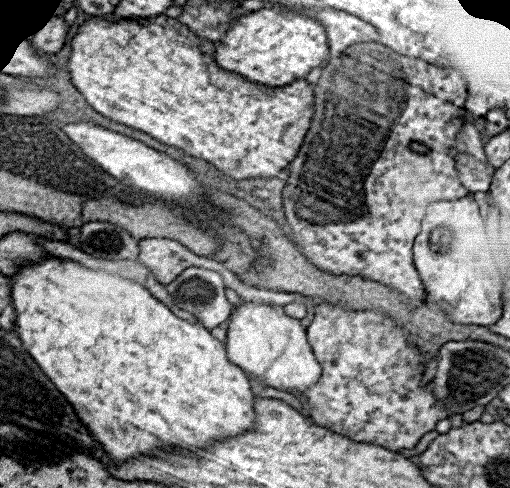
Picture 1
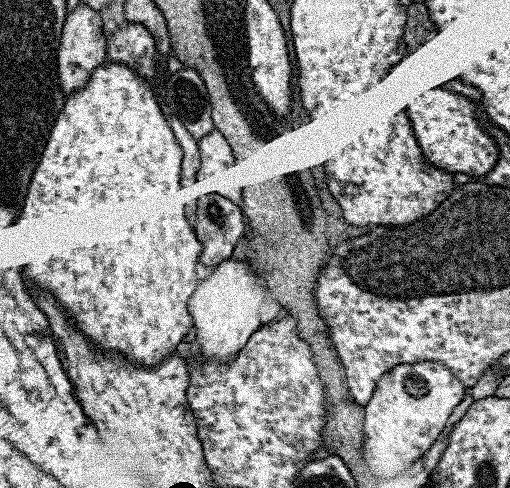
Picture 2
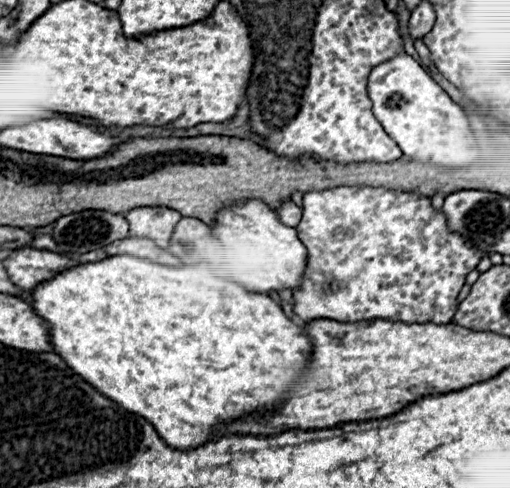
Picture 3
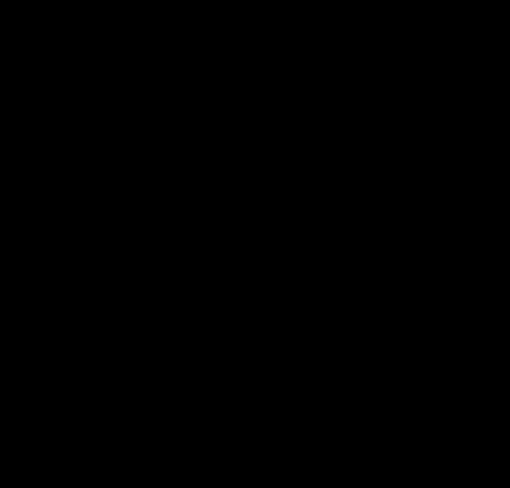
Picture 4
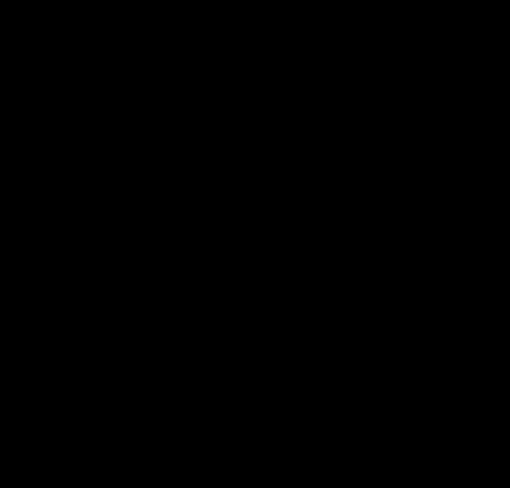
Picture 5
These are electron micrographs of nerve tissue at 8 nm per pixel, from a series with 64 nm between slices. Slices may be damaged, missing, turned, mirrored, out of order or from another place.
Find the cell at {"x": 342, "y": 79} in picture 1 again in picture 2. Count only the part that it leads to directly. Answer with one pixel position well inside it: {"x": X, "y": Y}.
{"x": 458, "y": 296}

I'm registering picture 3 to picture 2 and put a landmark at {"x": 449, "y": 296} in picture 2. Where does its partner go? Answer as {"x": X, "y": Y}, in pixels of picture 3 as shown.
{"x": 315, "y": 44}

